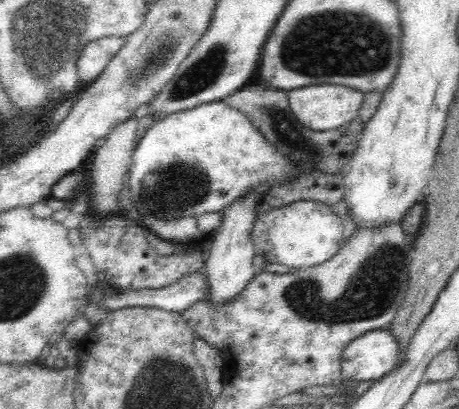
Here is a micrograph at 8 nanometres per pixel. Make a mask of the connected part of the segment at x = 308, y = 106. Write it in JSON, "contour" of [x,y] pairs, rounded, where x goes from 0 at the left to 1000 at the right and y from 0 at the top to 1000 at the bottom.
{"contour":[[[739,205],[656,210],[656,215],[630,220],[625,235],[643,291],[682,320],[743,315],[749,303],[780,289],[782,267],[791,254],[791,225]]]}

